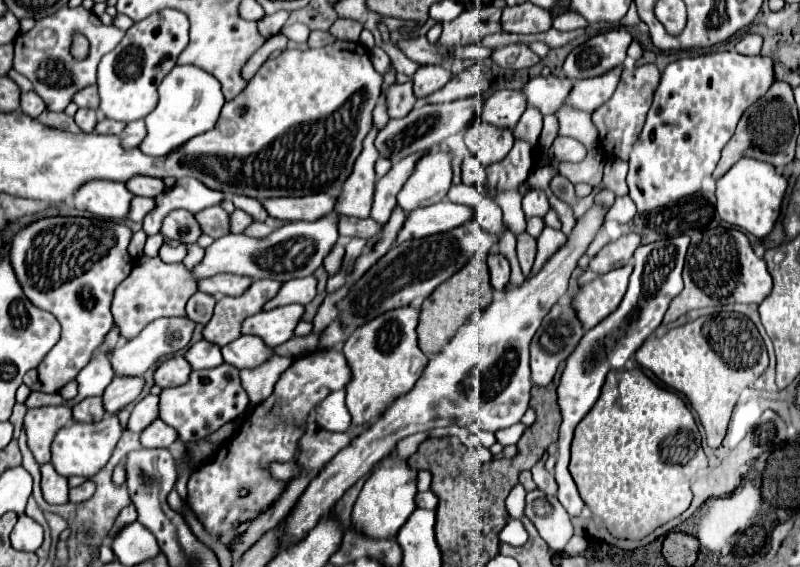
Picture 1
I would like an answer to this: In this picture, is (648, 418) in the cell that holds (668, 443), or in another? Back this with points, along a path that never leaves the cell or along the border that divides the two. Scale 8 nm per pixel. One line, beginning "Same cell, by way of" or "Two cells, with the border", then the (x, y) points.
Same cell, by way of (668, 422)

